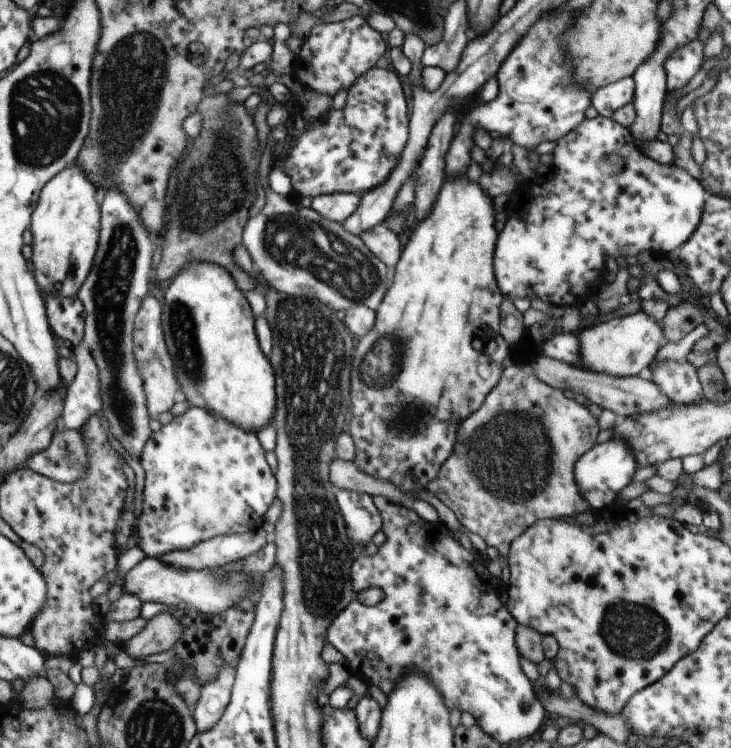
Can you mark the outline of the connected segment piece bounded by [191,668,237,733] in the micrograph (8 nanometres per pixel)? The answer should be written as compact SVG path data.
M220 668L216 678L201 687L201 696L192 711L196 732L208 732L222 718L231 699L237 669Z

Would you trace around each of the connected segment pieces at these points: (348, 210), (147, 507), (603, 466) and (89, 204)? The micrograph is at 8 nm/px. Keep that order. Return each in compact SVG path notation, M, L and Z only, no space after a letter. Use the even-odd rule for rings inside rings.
M334 192L313 197L311 208L318 214L343 223L360 206L361 195L350 192Z
M190 407L169 424L162 425L144 444L140 462L144 468L144 499L135 531L140 539L137 547L146 557L162 556L174 550L190 550L199 542L215 536L244 534L262 528L264 514L277 498L277 480L257 433L244 432L204 408Z
M611 438L602 444L594 445L578 458L574 466L574 480L590 510L597 514L604 507L615 505L617 495L632 482L637 469L638 462L630 446L624 440Z
M76 161L44 186L39 205L32 213L31 243L34 274L43 294L73 297L86 282L100 238L100 197Z

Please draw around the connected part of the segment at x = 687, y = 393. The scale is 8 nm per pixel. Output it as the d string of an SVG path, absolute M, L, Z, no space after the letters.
M666 360L656 362L656 366L650 364L644 375L653 380L672 402L684 406L705 398L696 371L697 368L687 360Z

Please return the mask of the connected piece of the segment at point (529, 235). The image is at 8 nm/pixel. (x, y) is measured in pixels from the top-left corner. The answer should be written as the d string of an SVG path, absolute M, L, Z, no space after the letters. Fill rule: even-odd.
M596 116L584 119L572 132L555 141L550 180L524 180L524 188L514 192L510 218L498 236L494 270L504 298L538 298L551 305L577 306L589 300L591 284L606 274L606 256L638 256L640 252L670 255L684 245L700 224L708 194L686 170L673 164L660 164L646 156L634 143L629 128L614 119ZM603 154L618 154L624 160L620 174L608 172Z

